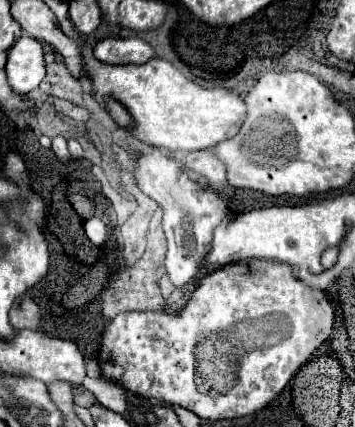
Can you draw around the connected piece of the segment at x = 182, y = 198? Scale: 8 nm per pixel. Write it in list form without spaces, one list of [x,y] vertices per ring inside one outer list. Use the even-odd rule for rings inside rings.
[[[147,147],[137,155],[133,177],[137,187],[157,201],[163,209],[163,231],[167,237],[167,255],[165,267],[167,275],[175,287],[183,287],[189,283],[199,269],[201,257],[209,251],[209,241],[213,239],[213,229],[223,221],[227,215],[227,203],[211,189],[193,181],[185,171],[181,161],[169,159],[163,151],[155,147]]]

